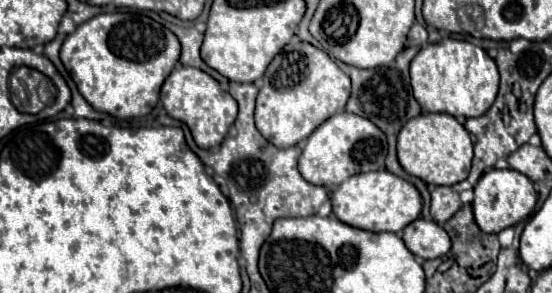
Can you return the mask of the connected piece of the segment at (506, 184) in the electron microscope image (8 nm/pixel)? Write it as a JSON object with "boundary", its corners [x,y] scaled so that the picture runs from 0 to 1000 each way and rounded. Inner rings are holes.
{"boundary":[[[895,573],[880,587],[859,642],[859,683],[855,683],[859,751],[870,771],[870,785],[880,799],[902,799],[906,785],[938,765],[942,751],[960,737],[967,703],[971,703],[971,648],[960,608],[928,573],[913,573],[913,580]]]}

